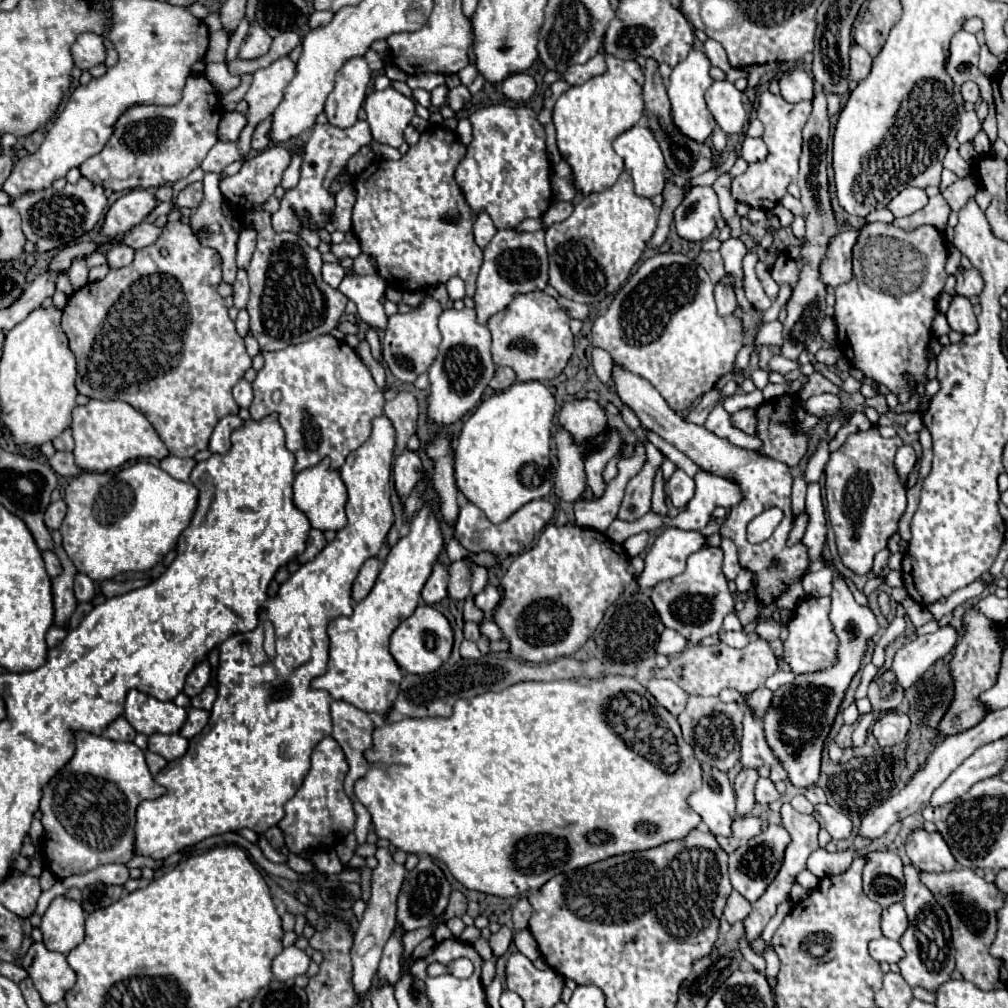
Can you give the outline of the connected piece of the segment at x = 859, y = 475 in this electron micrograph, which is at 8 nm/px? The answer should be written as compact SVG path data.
M878 428L854 432L830 454L826 464L826 506L830 526L836 534L836 548L842 564L854 574L872 572L876 552L886 548L888 538L898 530L898 520L906 510L906 488L894 472L894 454L902 446L900 436L882 438Z

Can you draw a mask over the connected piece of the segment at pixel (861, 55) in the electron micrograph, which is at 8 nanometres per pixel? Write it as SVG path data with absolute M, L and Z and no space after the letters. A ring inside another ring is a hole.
M854 44L850 50L850 76L852 76L852 80L856 80L856 82L864 80L870 74L870 68L872 68L872 56L864 48Z

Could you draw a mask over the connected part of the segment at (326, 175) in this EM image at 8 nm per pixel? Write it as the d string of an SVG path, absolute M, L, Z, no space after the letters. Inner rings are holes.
M358 120L354 126L344 128L344 130L336 128L332 124L316 124L312 130L312 136L306 142L300 182L296 188L292 188L284 194L284 198L280 202L282 204L280 210L276 214L272 214L274 230L298 232L302 228L298 216L304 216L304 212L312 214L312 218L310 218L312 224L324 226L326 216L332 214L332 210L334 210L334 196L330 194L332 180L342 172L342 168L346 166L350 156L354 156L362 146L366 146L370 142L372 142L372 134L370 134L370 124L366 120Z

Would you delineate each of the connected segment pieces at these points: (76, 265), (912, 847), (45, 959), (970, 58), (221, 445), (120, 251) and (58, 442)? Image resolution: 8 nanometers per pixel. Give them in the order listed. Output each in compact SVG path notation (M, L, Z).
M74 258L70 268L66 270L70 282L72 282L72 288L74 290L80 290L86 286L86 278L88 278L88 266L86 266L86 258Z
M914 830L906 840L906 852L922 872L950 872L956 868L954 856L938 832Z
M42 942L30 946L28 954L22 960L22 968L32 978L44 1004L62 1002L64 994L76 982L76 974L70 970L66 956L46 950Z
M958 30L950 44L950 58L946 64L946 72L952 76L956 84L962 84L966 80L975 82L979 87L982 100L992 104L992 80L980 74L978 52L980 52L980 44L976 36L966 30Z
M224 416L210 436L210 452L226 454L226 450L230 450L230 434L238 426L242 426L242 420L238 416Z
M116 246L114 250L110 250L108 254L106 254L106 258L108 258L108 266L110 268L124 268L124 266L128 266L130 262L132 262L132 258L134 258L134 250L130 250L128 246Z
M66 428L60 436L56 436L54 440L52 440L52 444L54 444L54 448L56 450L72 450L74 448L74 440L72 440L72 430L70 428Z

